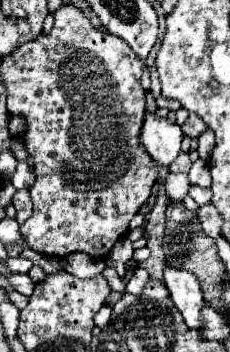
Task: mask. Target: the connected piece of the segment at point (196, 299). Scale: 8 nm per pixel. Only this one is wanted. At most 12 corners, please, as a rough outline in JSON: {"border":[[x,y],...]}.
{"border":[[164,268],[172,302],[190,328],[204,326],[198,278]]}

